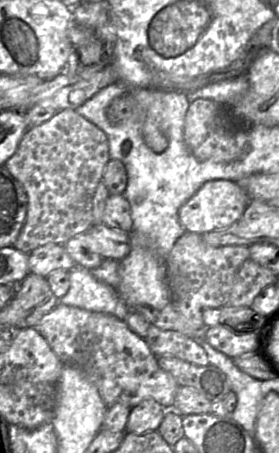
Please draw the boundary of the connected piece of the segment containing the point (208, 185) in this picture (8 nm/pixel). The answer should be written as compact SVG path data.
M213 180L206 182L179 209L179 221L187 232L206 234L225 229L237 222L244 214L250 199L246 191L236 182Z

